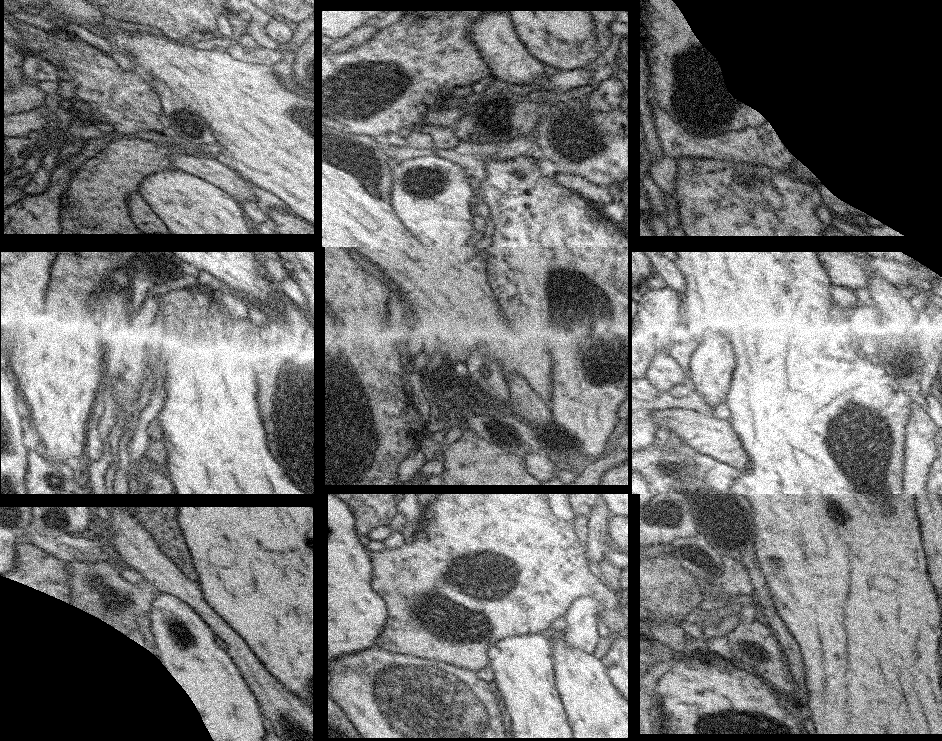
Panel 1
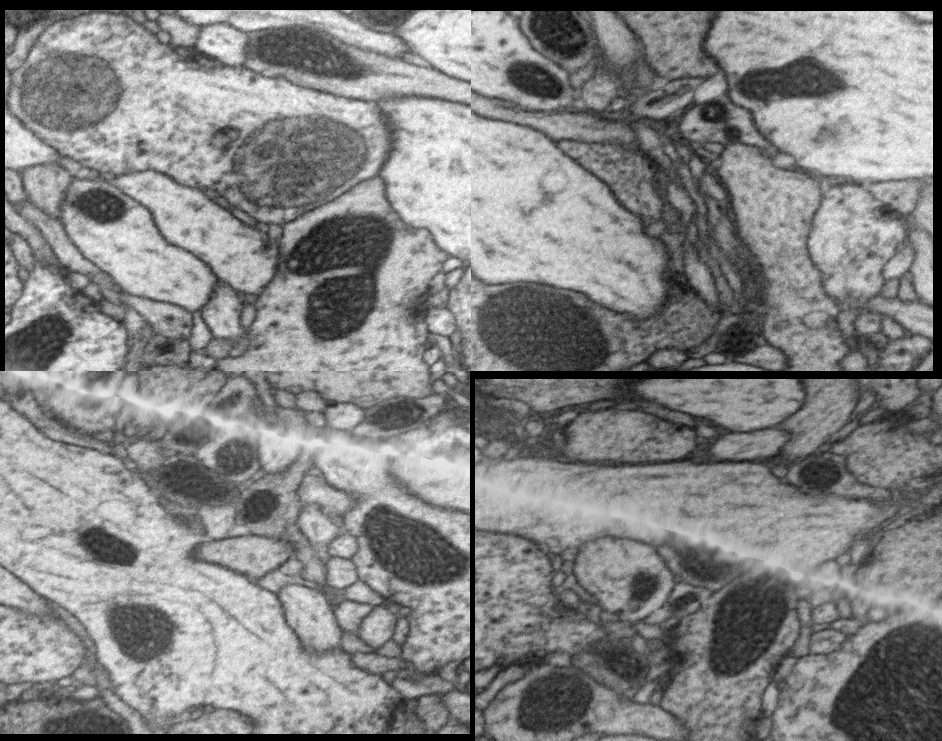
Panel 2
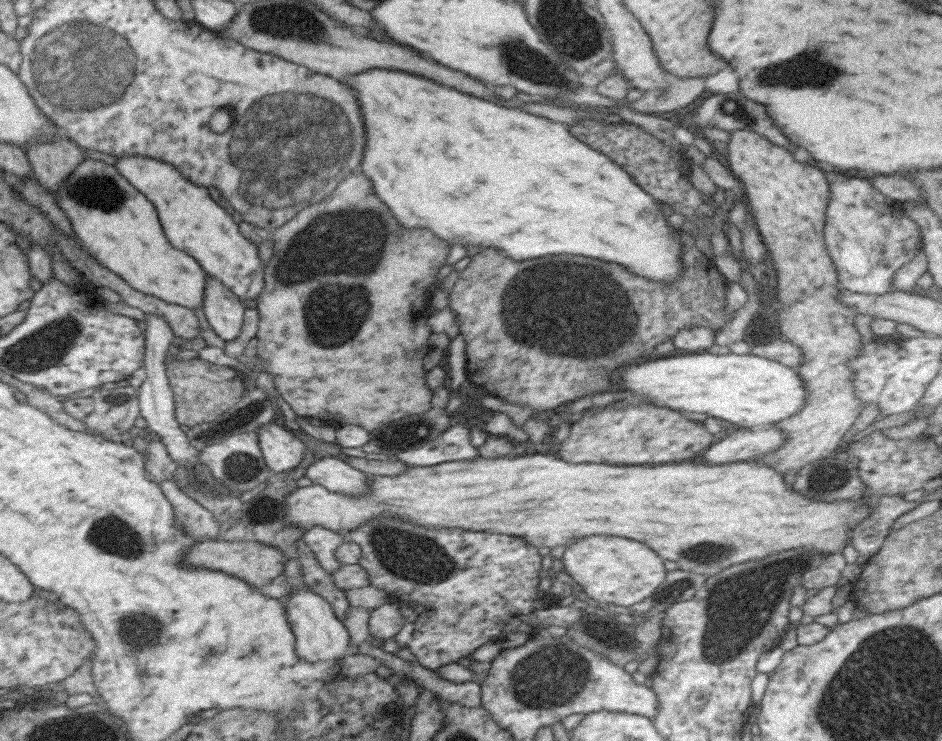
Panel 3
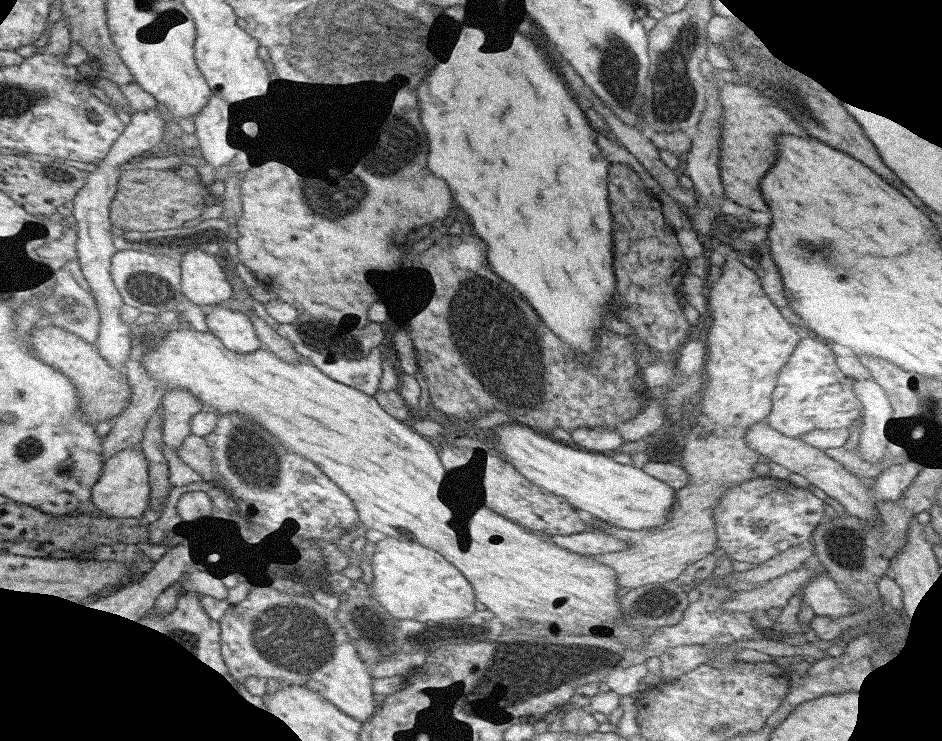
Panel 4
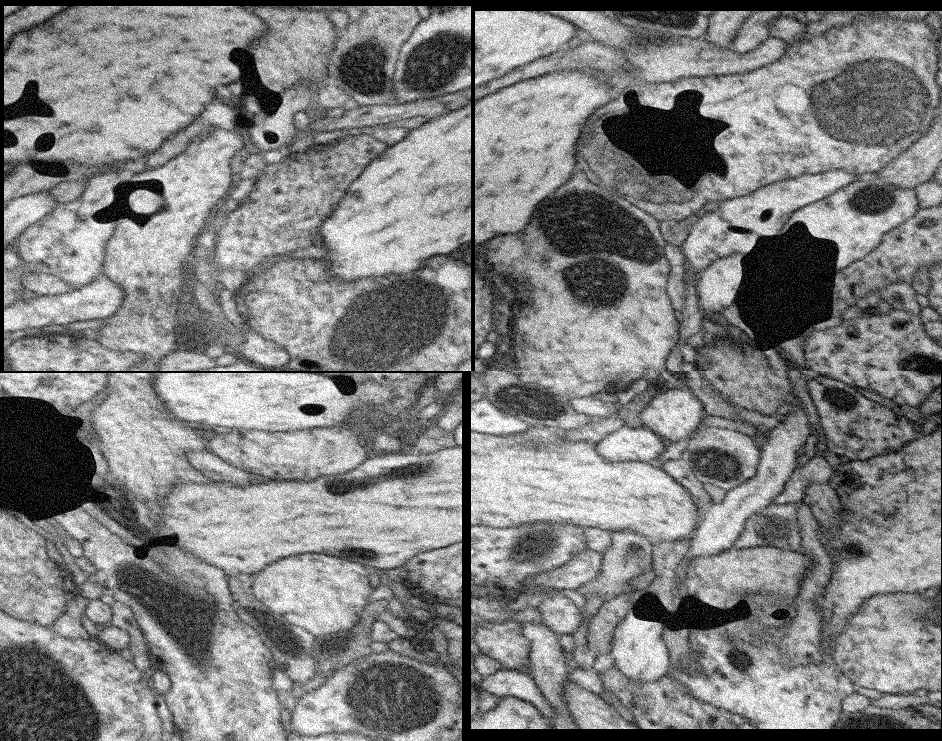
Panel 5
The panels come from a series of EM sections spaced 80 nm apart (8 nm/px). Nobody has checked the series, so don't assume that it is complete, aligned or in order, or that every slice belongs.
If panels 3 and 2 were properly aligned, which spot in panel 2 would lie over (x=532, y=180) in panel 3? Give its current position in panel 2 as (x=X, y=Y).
(x=512, y=198)

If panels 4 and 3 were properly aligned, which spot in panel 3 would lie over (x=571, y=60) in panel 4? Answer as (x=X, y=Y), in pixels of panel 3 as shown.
(x=466, y=69)

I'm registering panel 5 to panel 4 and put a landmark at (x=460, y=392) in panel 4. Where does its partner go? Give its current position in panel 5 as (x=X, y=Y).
(x=382, y=388)

